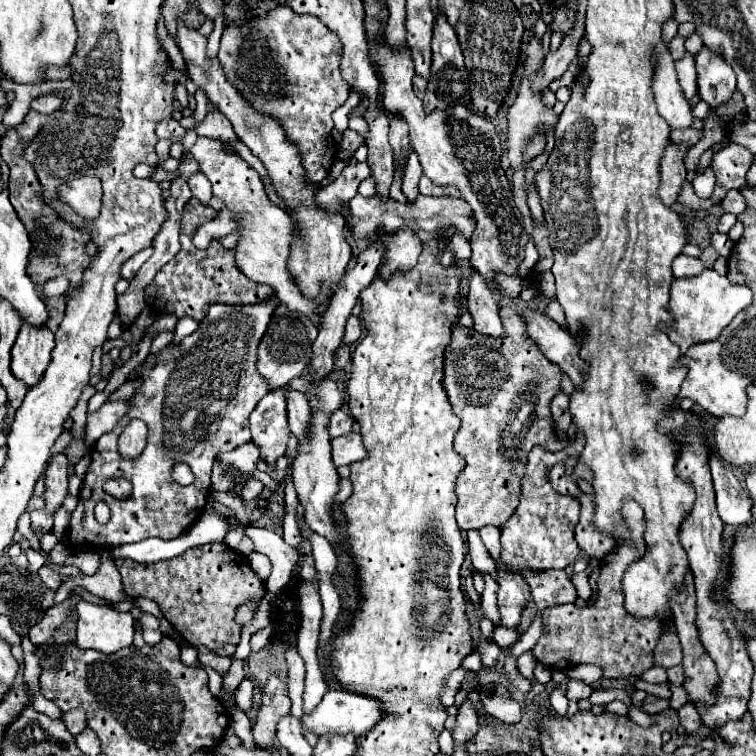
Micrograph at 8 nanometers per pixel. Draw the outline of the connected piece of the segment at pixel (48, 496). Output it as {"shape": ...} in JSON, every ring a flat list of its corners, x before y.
{"shape":[[57,454,53,456,53,462,49,464,45,472,45,510,49,516,55,514,55,510,63,504,65,496,69,494,67,490,67,456]]}

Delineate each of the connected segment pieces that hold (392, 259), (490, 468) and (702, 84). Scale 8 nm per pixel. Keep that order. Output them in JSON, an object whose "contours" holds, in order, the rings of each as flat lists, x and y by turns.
{"contours":[[[401,230,391,238,385,238,385,256,379,268,381,278,389,278,395,270,409,270,415,266,421,254,421,240,411,230]],[[503,308,501,310,501,318,503,318,503,324,505,324,505,330,507,330,507,338,503,338,503,342,499,342,499,338,483,338,481,334,475,334,475,330,467,330,467,328,459,328,455,326,453,328,453,338,451,338,451,344,447,346,445,350,445,380,443,380,443,388,451,400,451,406,453,410,459,414,461,418,461,428,455,436,455,450,457,454,461,454,465,458,465,468,459,472,459,498,457,498,456,506,456,520,459,527,462,530,468,531,470,529,479,530,487,524,493,524,493,526,503,526,503,522,507,522,507,518,515,512,515,506,519,504,519,480,523,478,523,466,527,462,527,454,531,452,531,448,535,446,543,446,550,452,558,452,569,444,569,436,565,436,565,440,559,438,557,434,557,428,555,428,555,422,551,418,551,410,549,410,549,404,551,400,561,392,561,378,563,378,563,370,553,364,551,360,547,360,543,356,543,352,539,350,539,346,529,338,527,330,525,330,525,320,513,312,513,308]],[[705,46,695,58,695,66,701,100,713,108,725,104,735,92,735,72,731,66,727,66,719,54,707,50]]]}

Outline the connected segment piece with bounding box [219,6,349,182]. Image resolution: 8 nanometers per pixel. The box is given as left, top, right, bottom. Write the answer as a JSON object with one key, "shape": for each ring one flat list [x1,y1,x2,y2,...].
{"shape":[[279,6,279,10,273,10,267,18,259,18,255,22,243,24,243,28,225,28,221,48,219,48,219,60,227,74,227,80,247,98,255,110,269,112,275,118,283,122,283,128,287,132,287,140,297,144,303,166,307,168,307,180,319,182,329,174,329,168,337,154,337,144,331,136,333,120,331,114,345,104,349,98,347,82,343,82,343,76,339,74,339,58,341,58,341,46,339,38,335,34,327,32,327,26,315,16,303,16,295,14,289,6]]}

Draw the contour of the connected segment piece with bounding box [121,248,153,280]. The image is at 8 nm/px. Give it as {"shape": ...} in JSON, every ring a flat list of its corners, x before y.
{"shape":[[147,248,147,250,141,250,139,254,131,256,131,258,123,264,121,276,123,276,125,280,133,280,133,276,135,276,135,274,137,274,137,270,141,268,141,264,143,264,151,254,153,254,153,248]]}

